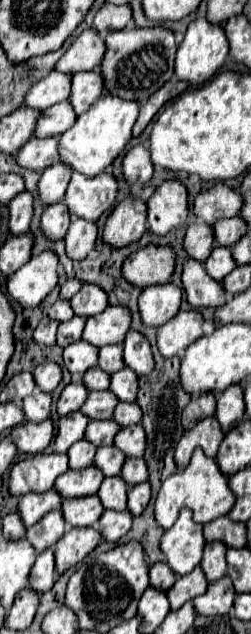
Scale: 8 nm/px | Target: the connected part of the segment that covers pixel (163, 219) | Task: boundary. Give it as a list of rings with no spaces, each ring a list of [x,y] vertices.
[[[178,179],[164,181],[148,199],[148,223],[156,235],[184,225],[188,215],[188,191]]]

